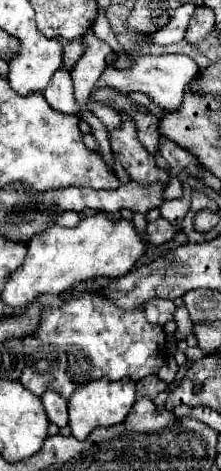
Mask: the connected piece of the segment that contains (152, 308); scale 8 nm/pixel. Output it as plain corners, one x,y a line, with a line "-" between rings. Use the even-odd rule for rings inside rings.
150,299
146,303
146,317
152,323
168,323
174,317
174,303
168,299

